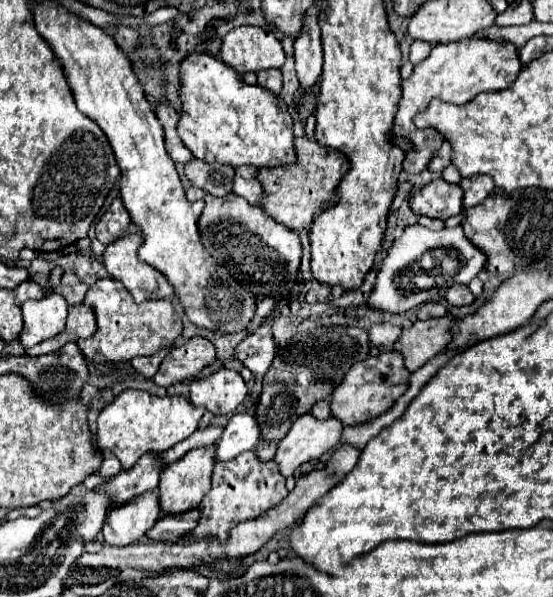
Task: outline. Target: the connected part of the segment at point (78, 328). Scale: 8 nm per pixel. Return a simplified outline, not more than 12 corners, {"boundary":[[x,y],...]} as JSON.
{"boundary":[[70,306],[64,332],[26,350],[28,356],[56,352],[68,342],[90,338],[94,312]]}

